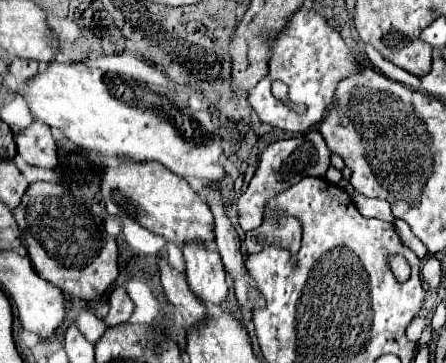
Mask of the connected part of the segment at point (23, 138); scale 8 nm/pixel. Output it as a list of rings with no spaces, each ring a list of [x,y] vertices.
[[[33,122],[17,136],[17,152],[19,156],[33,164],[43,168],[55,168],[57,166],[57,146],[51,138],[51,128],[41,122]]]

